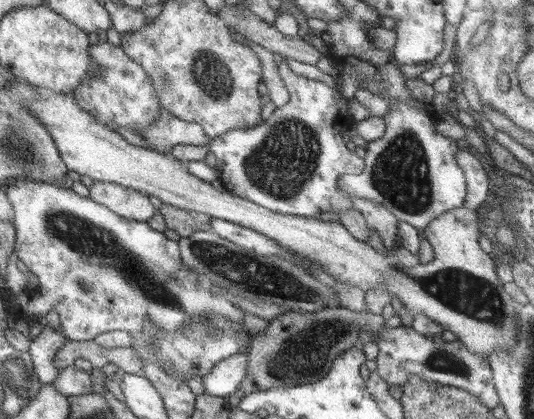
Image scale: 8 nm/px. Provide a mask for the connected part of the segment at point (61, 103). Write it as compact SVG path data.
M42 92L38 99L22 103L35 117L39 118L54 138L55 145L62 155L67 167L79 175L87 175L93 181L107 181L123 187L133 189L145 195L153 195L161 199L162 203L174 205L179 209L206 213L210 217L235 222L237 225L247 226L249 229L258 230L269 238L274 238L279 245L285 246L296 255L302 255L316 261L337 282L351 285L367 291L373 288L383 288L389 295L401 300L403 306L411 315L426 315L431 321L440 325L441 329L457 334L457 339L471 353L477 353L489 359L490 354L499 351L502 347L510 347L516 342L518 336L518 310L517 304L505 293L503 283L495 273L495 261L483 253L477 239L481 235L480 225L477 225L477 213L468 207L458 207L443 213L437 219L430 221L424 228L425 238L434 249L434 258L425 264L414 267L403 266L397 257L391 253L382 255L373 248L369 242L359 241L341 222L335 220L318 220L317 218L297 217L283 215L264 208L255 202L243 199L231 192L215 189L211 182L207 183L199 177L189 173L187 166L170 154L157 153L157 151L137 147L127 143L116 130L107 129L102 123L78 104L77 97L72 92L68 94Z

